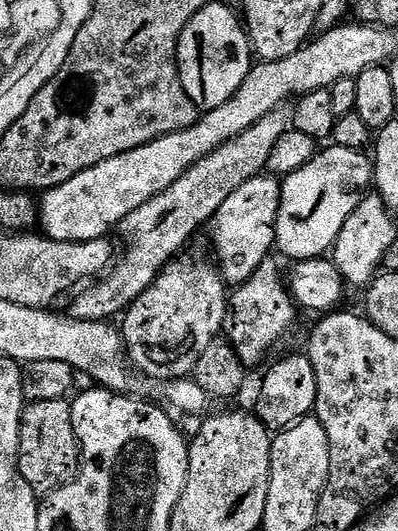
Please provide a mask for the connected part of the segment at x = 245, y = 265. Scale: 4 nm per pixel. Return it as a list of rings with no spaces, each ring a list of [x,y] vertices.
[[[260,175],[249,179],[221,207],[215,212],[213,224],[210,226],[211,237],[215,240],[215,253],[219,256],[221,276],[223,280],[232,286],[238,287],[244,280],[253,275],[255,264],[268,260],[276,248],[275,243],[275,219],[279,213],[278,180]]]

